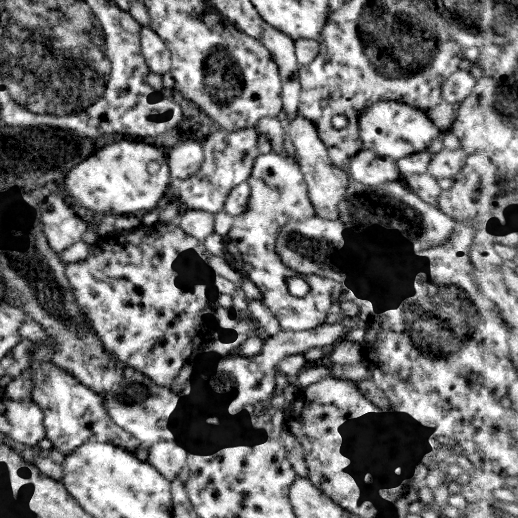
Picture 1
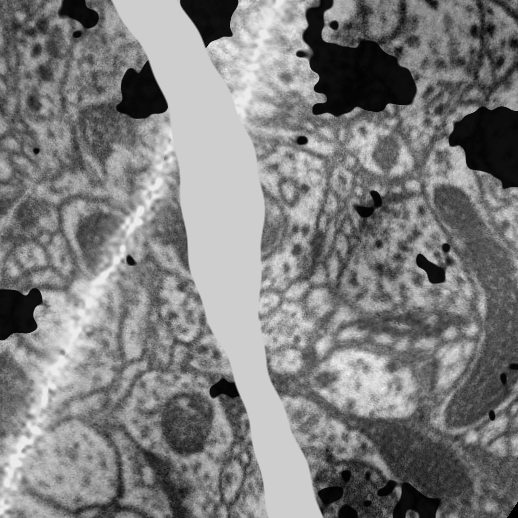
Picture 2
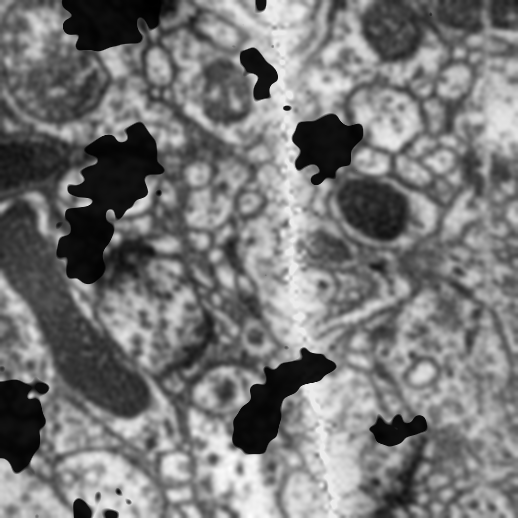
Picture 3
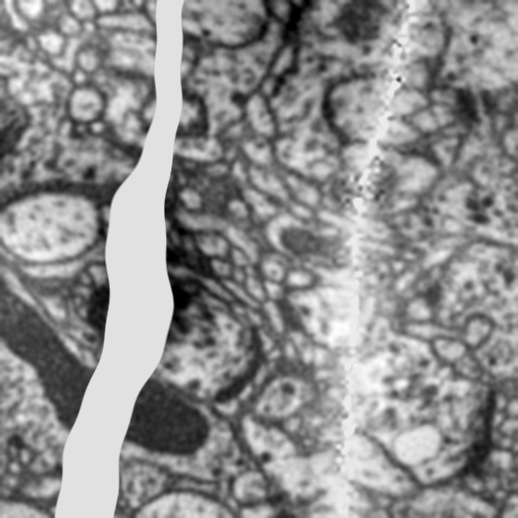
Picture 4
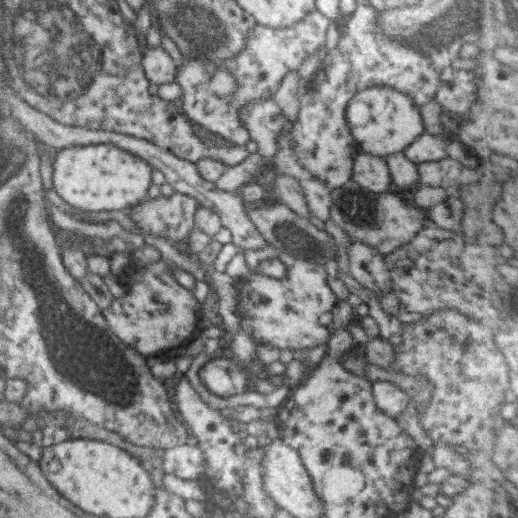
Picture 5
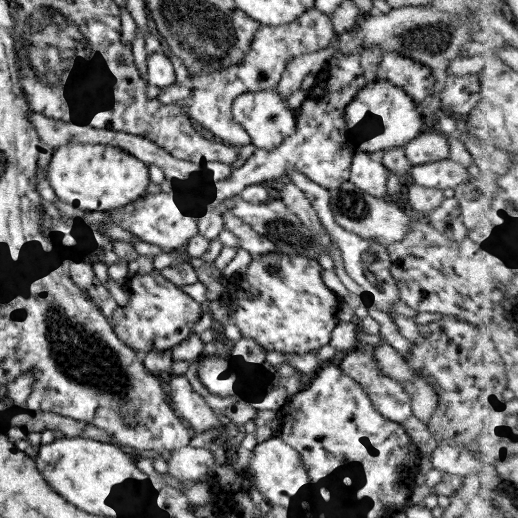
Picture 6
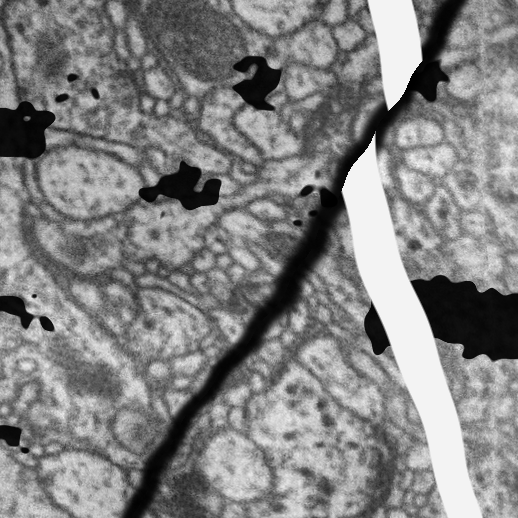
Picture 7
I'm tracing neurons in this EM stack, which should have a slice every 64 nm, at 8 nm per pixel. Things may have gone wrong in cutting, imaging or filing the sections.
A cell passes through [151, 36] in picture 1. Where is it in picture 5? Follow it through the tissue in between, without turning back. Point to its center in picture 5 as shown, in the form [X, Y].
[160, 69]

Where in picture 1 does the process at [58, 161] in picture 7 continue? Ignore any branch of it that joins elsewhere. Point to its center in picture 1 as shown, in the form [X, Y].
[124, 178]

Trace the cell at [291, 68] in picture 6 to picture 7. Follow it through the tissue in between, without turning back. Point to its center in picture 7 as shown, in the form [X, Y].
[301, 81]

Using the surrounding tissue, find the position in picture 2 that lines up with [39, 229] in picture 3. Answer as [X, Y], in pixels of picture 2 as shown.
[459, 389]

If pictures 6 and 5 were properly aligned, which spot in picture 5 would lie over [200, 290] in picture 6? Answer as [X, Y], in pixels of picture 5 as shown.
[200, 290]

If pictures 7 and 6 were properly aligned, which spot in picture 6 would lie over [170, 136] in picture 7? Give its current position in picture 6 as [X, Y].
[171, 127]

